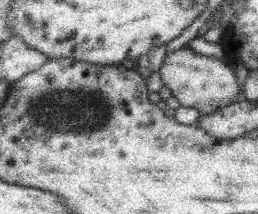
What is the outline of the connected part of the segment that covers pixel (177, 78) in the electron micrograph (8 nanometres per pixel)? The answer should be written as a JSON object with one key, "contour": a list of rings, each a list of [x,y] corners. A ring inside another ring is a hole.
{"contour":[[[190,47],[167,53],[164,65],[158,69],[158,73],[163,85],[170,89],[172,96],[181,106],[195,108],[204,116],[232,106],[242,91],[234,65],[229,64],[227,60],[202,55]]]}

